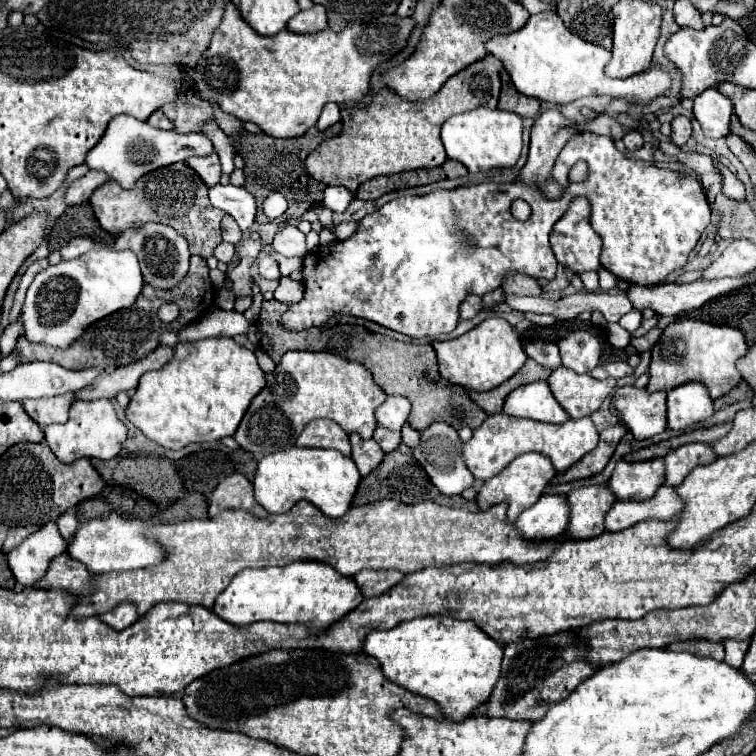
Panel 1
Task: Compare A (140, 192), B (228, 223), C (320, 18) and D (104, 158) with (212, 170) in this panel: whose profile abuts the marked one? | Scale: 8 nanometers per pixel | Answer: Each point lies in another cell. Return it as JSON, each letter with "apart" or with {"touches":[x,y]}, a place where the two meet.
{"A":{"touches":[196,173]},"B":"apart","C":"apart","D":{"touches":[199,156]}}

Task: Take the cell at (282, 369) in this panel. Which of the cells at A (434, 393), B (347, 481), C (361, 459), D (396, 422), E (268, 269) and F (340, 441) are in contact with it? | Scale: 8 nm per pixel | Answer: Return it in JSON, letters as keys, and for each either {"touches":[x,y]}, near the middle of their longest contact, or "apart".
{"A":{"touches":[362,365]},"B":{"touches":[276,451]},"C":{"touches":[360,436]},"D":{"touches":[378,407]},"E":"apart","F":{"touches":[317,419]}}

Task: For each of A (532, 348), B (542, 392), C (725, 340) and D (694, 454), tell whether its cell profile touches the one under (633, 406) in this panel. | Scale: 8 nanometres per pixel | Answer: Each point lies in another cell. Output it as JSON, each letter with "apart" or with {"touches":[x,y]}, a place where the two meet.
{"A":"apart","B":"apart","C":{"touches":[656,390]},"D":"apart"}

